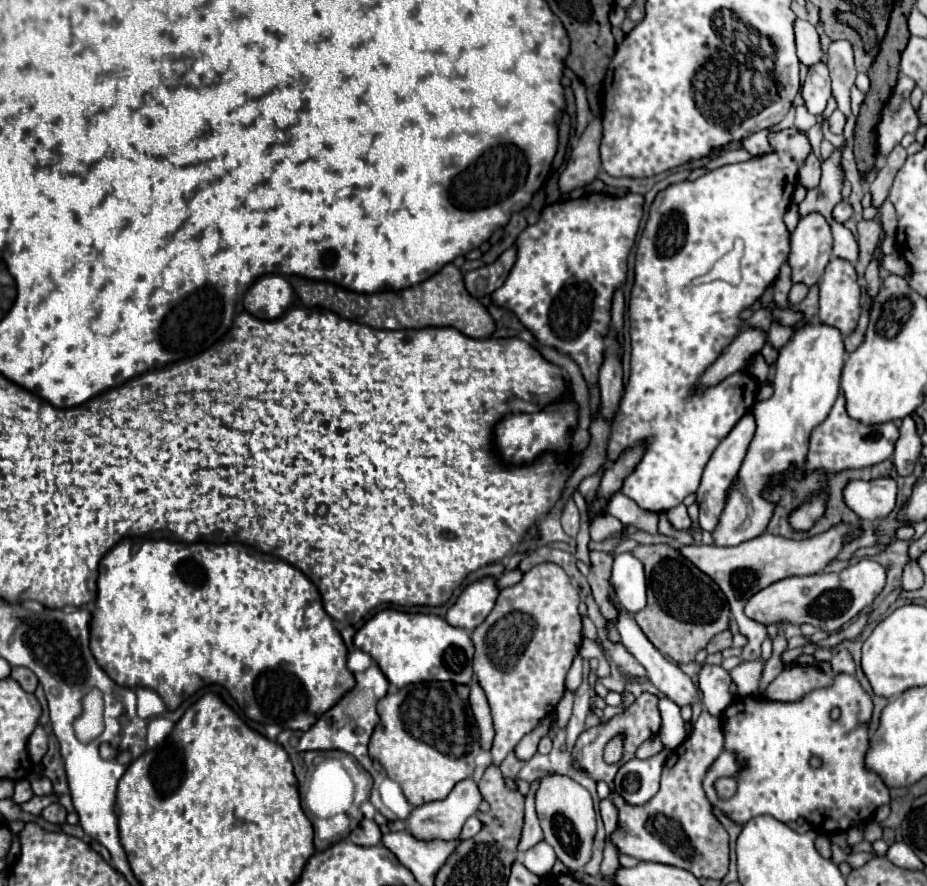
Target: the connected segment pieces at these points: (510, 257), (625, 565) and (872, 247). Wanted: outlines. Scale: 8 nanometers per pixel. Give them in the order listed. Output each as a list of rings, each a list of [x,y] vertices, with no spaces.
[[[516,245],[506,249],[494,263],[484,265],[476,271],[468,271],[464,275],[464,281],[470,295],[480,299],[484,295],[490,295],[494,289],[498,289],[508,277],[514,261],[516,261]]]
[[[620,553],[614,557],[610,583],[614,587],[618,603],[636,613],[646,607],[646,577],[642,563],[632,553]]]
[[[876,219],[860,221],[858,223],[858,247],[860,247],[860,255],[858,255],[858,265],[854,265],[854,267],[856,267],[860,283],[864,279],[864,271],[868,267],[868,261],[872,259],[872,255],[876,251],[876,245],[880,241],[880,233],[882,233],[882,227],[880,227],[880,221],[876,221]]]

